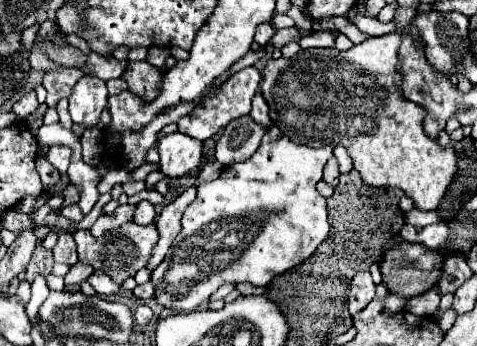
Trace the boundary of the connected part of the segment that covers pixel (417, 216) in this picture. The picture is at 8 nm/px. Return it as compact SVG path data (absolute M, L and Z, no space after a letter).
M413 208L409 213L404 215L405 222L415 227L425 227L435 223L448 224L436 211L419 211L419 209Z

